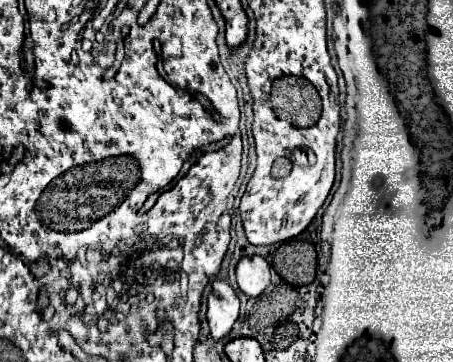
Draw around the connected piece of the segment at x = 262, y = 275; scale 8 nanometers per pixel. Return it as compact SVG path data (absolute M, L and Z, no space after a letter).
M259 255L241 257L237 267L237 285L247 297L259 297L269 285L269 263Z

